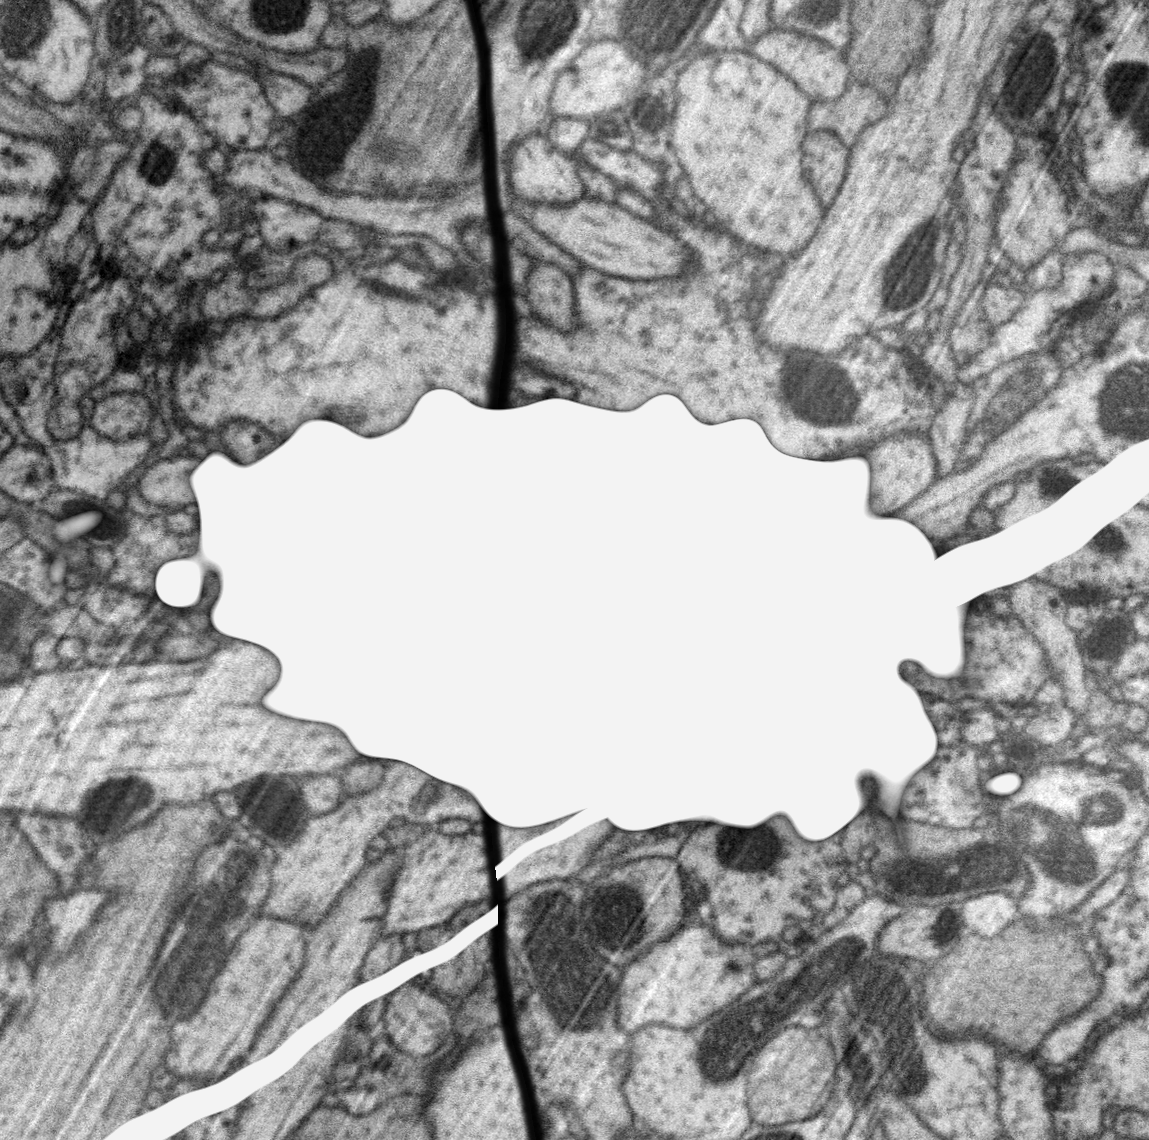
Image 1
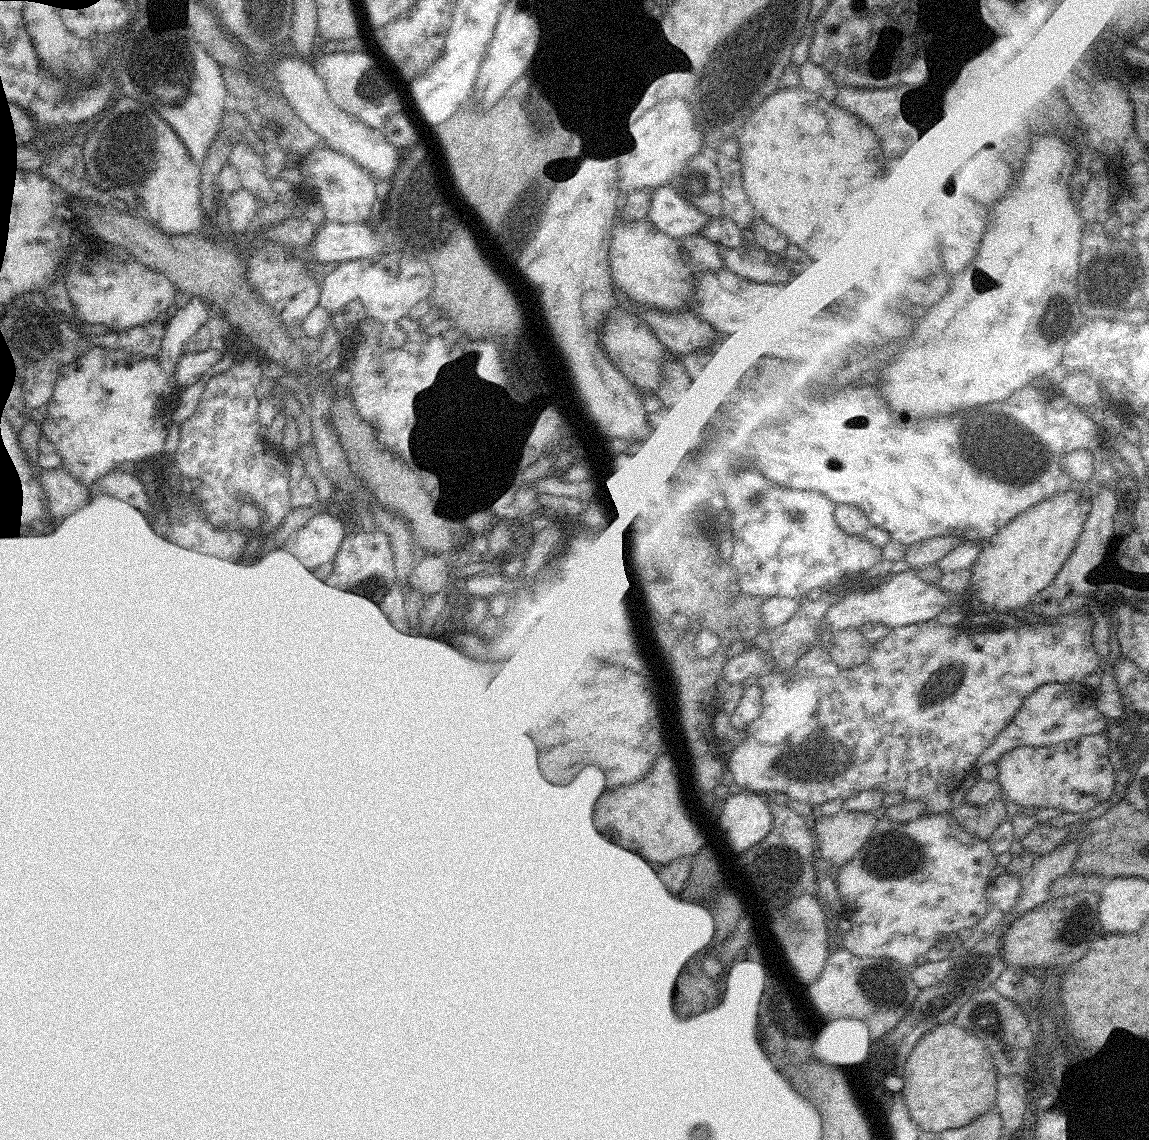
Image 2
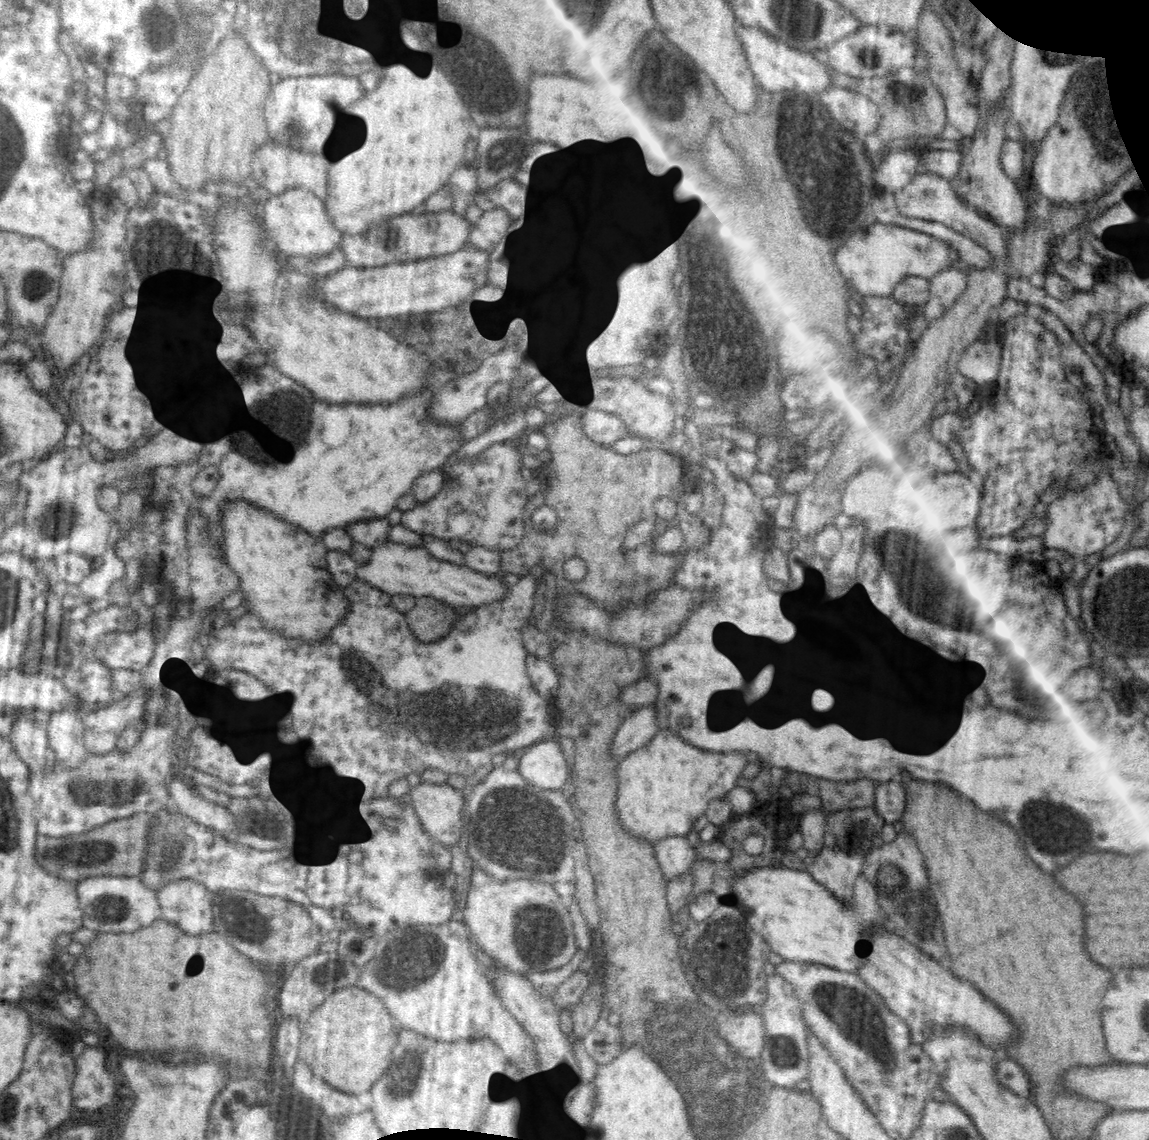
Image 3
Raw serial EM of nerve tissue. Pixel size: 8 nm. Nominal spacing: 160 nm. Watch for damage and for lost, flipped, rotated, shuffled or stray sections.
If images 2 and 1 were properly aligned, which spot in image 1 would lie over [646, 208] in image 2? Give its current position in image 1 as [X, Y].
[561, 152]

